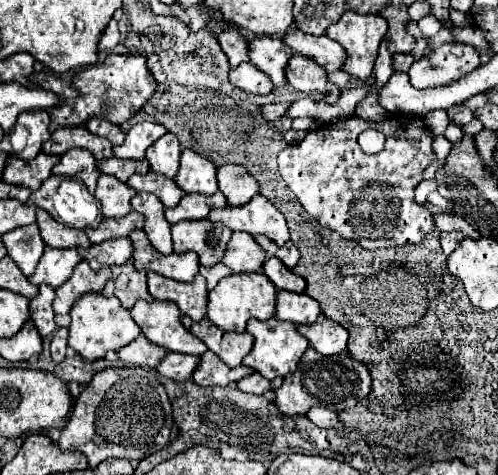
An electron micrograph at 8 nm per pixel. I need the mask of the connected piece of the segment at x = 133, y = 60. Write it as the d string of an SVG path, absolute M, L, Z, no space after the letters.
M131 53L131 55L107 55L105 61L99 65L83 67L73 77L71 85L79 91L79 97L71 105L59 105L57 109L51 109L51 125L49 129L55 131L59 127L73 127L73 125L85 125L91 117L107 119L115 125L121 125L129 121L155 93L157 81L147 67L147 59L143 55Z

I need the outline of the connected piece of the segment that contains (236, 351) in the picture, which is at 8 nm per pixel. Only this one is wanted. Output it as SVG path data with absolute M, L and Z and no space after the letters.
M183 317L181 323L195 337L199 337L207 345L207 349L211 349L215 355L219 355L219 359L223 363L227 363L229 367L241 365L243 357L253 347L253 337L247 331L245 333L229 333L229 331L223 331L217 325L213 325L207 317L203 321L199 321L199 323L191 321L189 317Z

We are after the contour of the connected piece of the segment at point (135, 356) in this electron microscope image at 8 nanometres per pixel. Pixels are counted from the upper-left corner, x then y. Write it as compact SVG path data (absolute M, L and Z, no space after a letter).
M139 335L135 341L131 341L127 347L117 351L119 359L131 365L145 365L145 367L155 367L159 361L167 355L167 349L153 345L151 341L145 339L145 335Z

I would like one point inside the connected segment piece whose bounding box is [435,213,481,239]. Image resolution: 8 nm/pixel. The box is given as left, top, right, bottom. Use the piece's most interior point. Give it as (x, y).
(446, 222)

